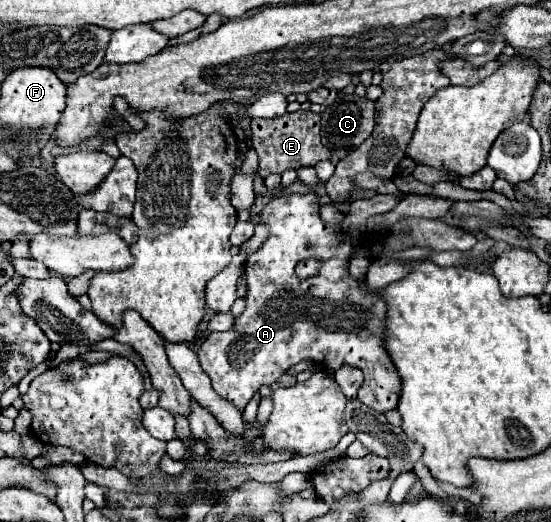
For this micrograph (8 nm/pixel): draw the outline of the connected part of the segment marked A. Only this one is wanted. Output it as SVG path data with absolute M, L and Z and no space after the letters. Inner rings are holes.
M313 192L305 196L281 194L273 198L263 206L259 224L267 224L269 236L261 244L261 248L247 258L245 312L235 320L235 328L227 332L211 332L197 350L201 368L213 382L213 390L221 398L229 400L237 410L243 410L261 386L271 386L293 364L311 360L331 372L337 372L341 366L361 368L365 380L359 388L359 400L377 412L395 408L399 398L399 376L383 348L383 322L387 306L383 300L379 300L379 292L367 294L365 286L357 284L357 280L349 276L347 262L353 256L349 238L343 232L335 232L331 226L323 224L323 220L319 218L317 196ZM311 256L323 262L321 272L313 278L297 280L295 264Z

